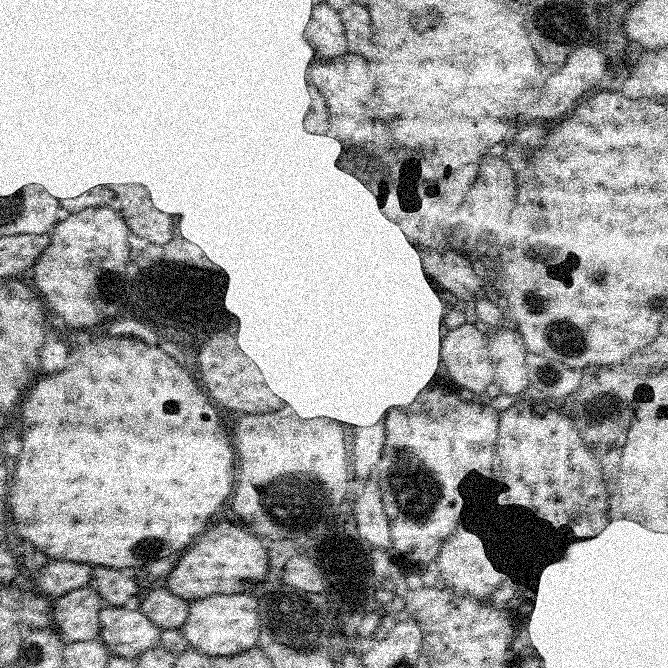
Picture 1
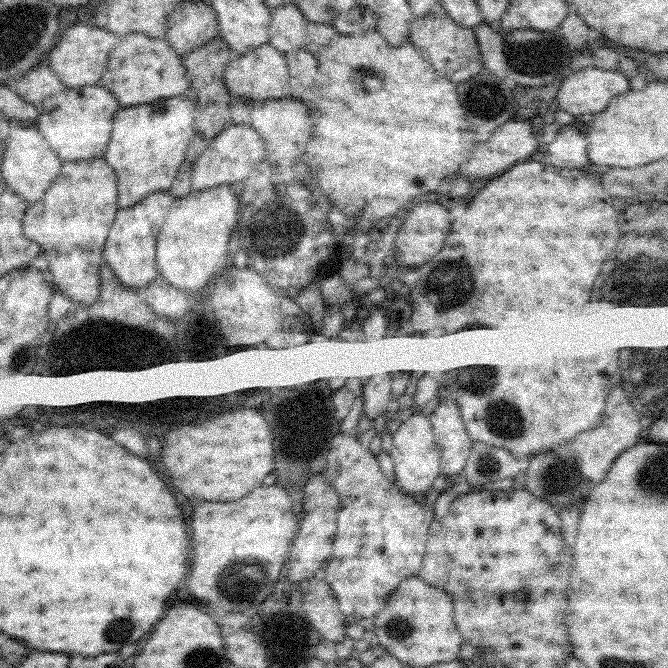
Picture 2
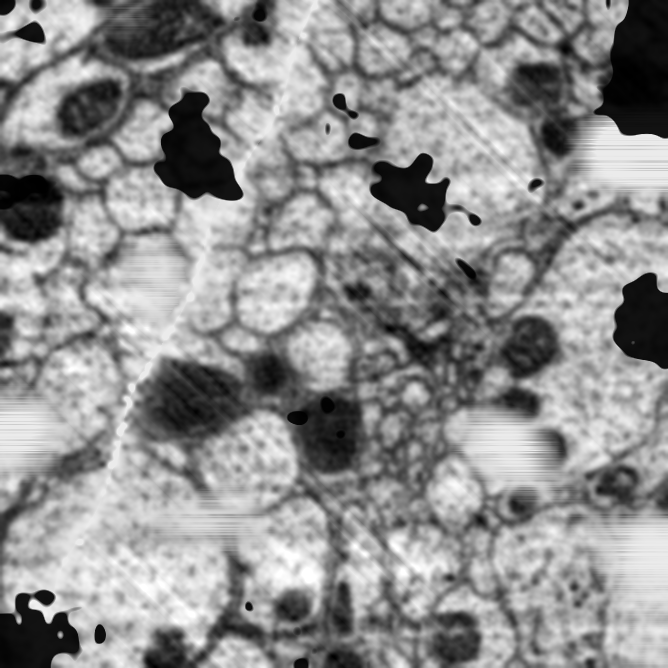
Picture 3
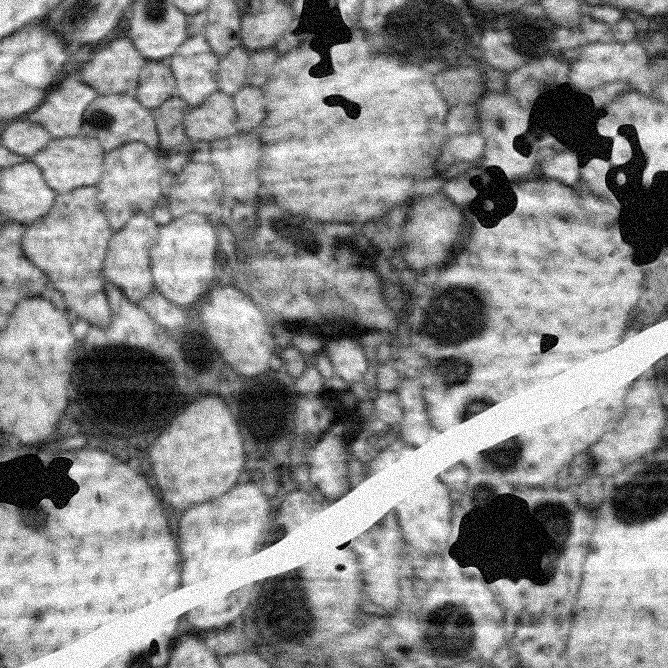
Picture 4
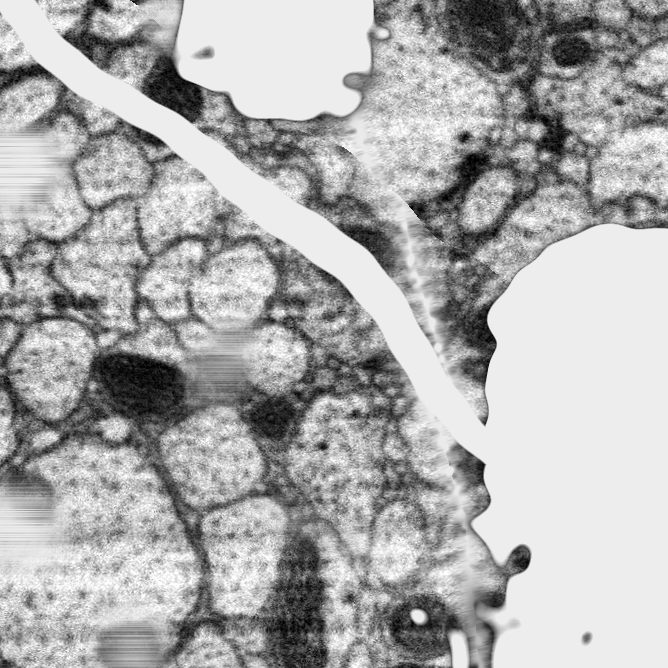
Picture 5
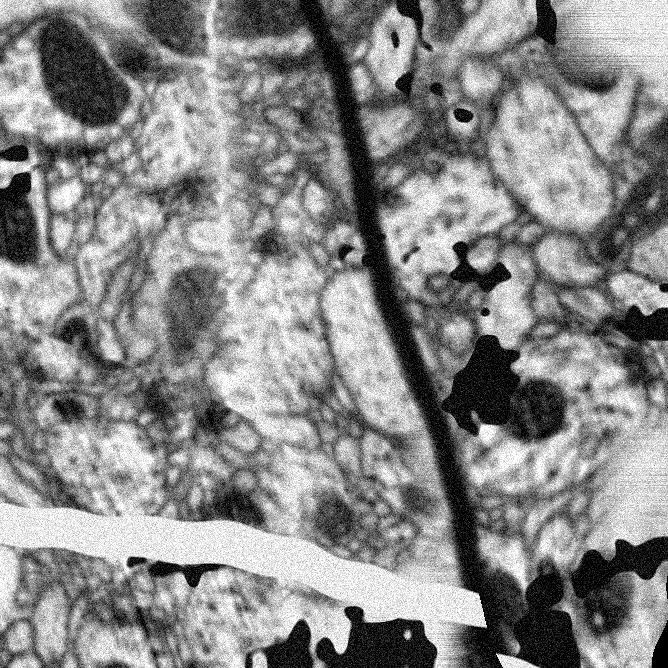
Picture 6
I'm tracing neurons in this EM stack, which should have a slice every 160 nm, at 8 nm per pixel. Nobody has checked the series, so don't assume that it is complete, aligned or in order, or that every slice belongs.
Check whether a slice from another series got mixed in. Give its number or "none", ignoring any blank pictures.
6

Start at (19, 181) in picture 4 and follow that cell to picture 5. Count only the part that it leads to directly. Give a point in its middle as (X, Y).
(52, 209)

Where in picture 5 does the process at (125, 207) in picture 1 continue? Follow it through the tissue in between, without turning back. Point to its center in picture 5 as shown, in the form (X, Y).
(93, 267)

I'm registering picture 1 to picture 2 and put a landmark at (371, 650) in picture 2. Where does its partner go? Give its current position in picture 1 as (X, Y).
(432, 580)

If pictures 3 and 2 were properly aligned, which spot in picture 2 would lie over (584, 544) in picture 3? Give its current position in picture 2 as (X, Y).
(540, 525)

